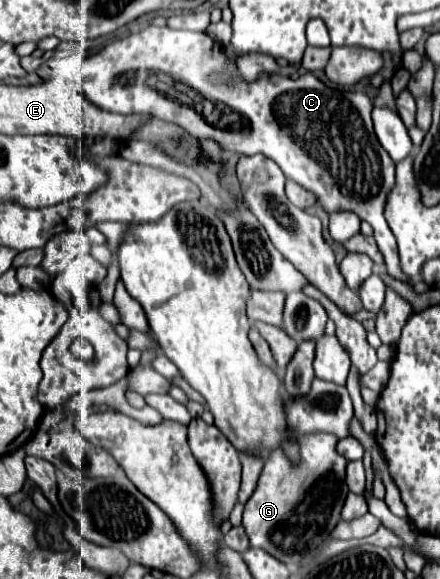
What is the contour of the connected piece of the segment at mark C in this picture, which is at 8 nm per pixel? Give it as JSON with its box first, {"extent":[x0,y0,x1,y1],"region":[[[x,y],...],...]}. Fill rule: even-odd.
{"extent":[41,27,404,279],"region":[[[146,27],[144,31],[114,41],[102,51],[88,55],[85,59],[81,60],[77,53],[76,58],[72,55],[70,60],[54,57],[41,68],[45,68],[48,72],[46,80],[41,83],[70,81],[78,85],[86,93],[86,97],[104,111],[122,113],[122,115],[150,113],[158,119],[172,121],[184,127],[194,137],[212,139],[226,151],[234,151],[240,155],[256,155],[256,153],[266,155],[268,159],[276,161],[276,165],[284,171],[288,179],[294,179],[296,183],[312,191],[318,197],[318,203],[328,213],[352,211],[360,219],[368,221],[376,231],[376,243],[380,247],[380,253],[384,255],[388,275],[404,279],[404,273],[400,271],[396,239],[384,219],[386,197],[394,185],[394,163],[392,159],[388,159],[386,151],[382,149],[382,145],[374,135],[372,119],[370,119],[372,101],[366,93],[330,89],[322,81],[318,81],[312,73],[300,75],[298,79],[290,79],[284,75],[260,75],[260,79],[252,83],[244,83],[244,79],[238,77],[238,69],[232,63],[232,59],[228,59],[224,47],[218,41],[214,41],[210,35],[196,33],[196,31],[178,31],[168,27]],[[212,73],[230,73],[234,75],[234,83],[212,85],[208,79]],[[176,83],[194,89],[198,93],[196,101],[186,103],[186,95],[176,97],[174,93]]]}

